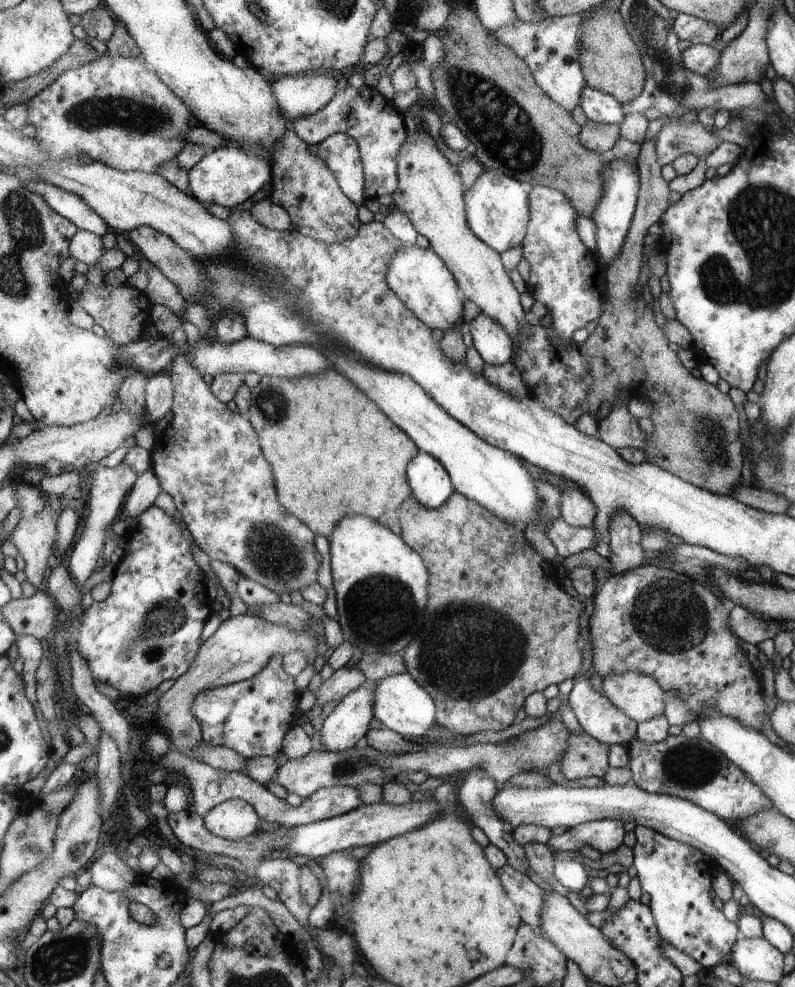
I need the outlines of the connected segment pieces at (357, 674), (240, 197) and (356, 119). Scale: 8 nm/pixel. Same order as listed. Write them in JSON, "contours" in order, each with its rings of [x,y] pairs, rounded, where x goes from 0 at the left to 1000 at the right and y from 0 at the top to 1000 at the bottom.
{"contours":[[[[433,675],[418,683],[413,689],[408,689],[403,697],[397,699],[397,713],[408,715],[415,709],[430,709],[448,697],[453,697],[460,691],[460,685],[450,675]]],[[[296,147],[272,150],[257,157],[257,160],[236,172],[236,190],[240,199],[247,200],[254,207],[272,207],[282,211],[297,212],[299,207],[317,201],[342,182],[341,165],[327,162],[322,158],[309,156]]],[[[426,80],[425,93],[408,107],[390,118],[380,118],[365,125],[370,134],[390,148],[397,148],[415,137],[425,134],[438,136],[448,143],[457,166],[459,180],[458,197],[460,202],[473,203],[481,197],[493,197],[502,188],[501,156],[511,140],[508,124],[491,103],[470,88],[445,89],[435,81]]]]}

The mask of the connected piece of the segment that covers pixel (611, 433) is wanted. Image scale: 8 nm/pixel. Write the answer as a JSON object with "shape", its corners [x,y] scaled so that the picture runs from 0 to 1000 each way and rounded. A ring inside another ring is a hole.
{"shape":[[[785,403],[770,407],[767,418],[755,427],[753,435],[748,435],[750,442],[776,457],[787,453],[810,454],[815,446],[815,441],[805,434],[803,425],[790,417],[787,407],[790,404]]]}

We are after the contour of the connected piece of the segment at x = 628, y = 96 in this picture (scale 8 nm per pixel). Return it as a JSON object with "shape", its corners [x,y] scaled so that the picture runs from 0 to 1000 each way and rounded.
{"shape":[[[760,4],[751,6],[752,10],[745,12],[735,24],[732,24],[732,45],[730,45],[730,65],[733,69],[735,77],[738,78],[740,87],[755,91],[755,93],[762,93],[767,97],[775,98],[775,101],[780,101],[780,105],[790,105],[799,99],[803,99],[808,95],[811,87],[813,73],[810,73],[810,65],[808,63],[808,55],[805,55],[805,49],[800,47],[800,43],[790,30],[787,30],[787,24],[782,14],[779,10],[767,10],[762,8]]]}

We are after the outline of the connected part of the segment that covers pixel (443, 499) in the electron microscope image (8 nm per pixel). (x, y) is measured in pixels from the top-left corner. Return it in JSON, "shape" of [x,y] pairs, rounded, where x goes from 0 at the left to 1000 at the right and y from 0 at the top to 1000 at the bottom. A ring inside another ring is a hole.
{"shape":[[[527,458],[512,473],[513,492],[531,513],[538,517],[556,514],[572,499],[566,479],[548,463]]]}

